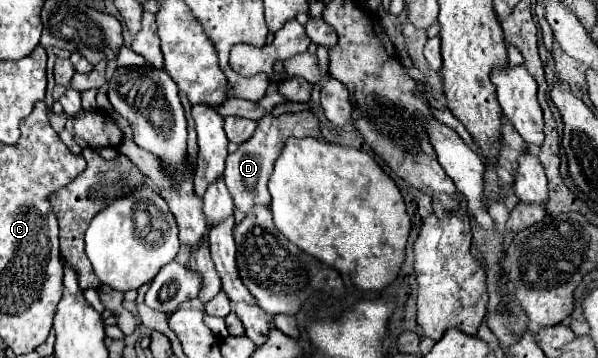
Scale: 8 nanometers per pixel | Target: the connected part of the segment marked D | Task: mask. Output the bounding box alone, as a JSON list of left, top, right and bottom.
[224,111,322,213]

